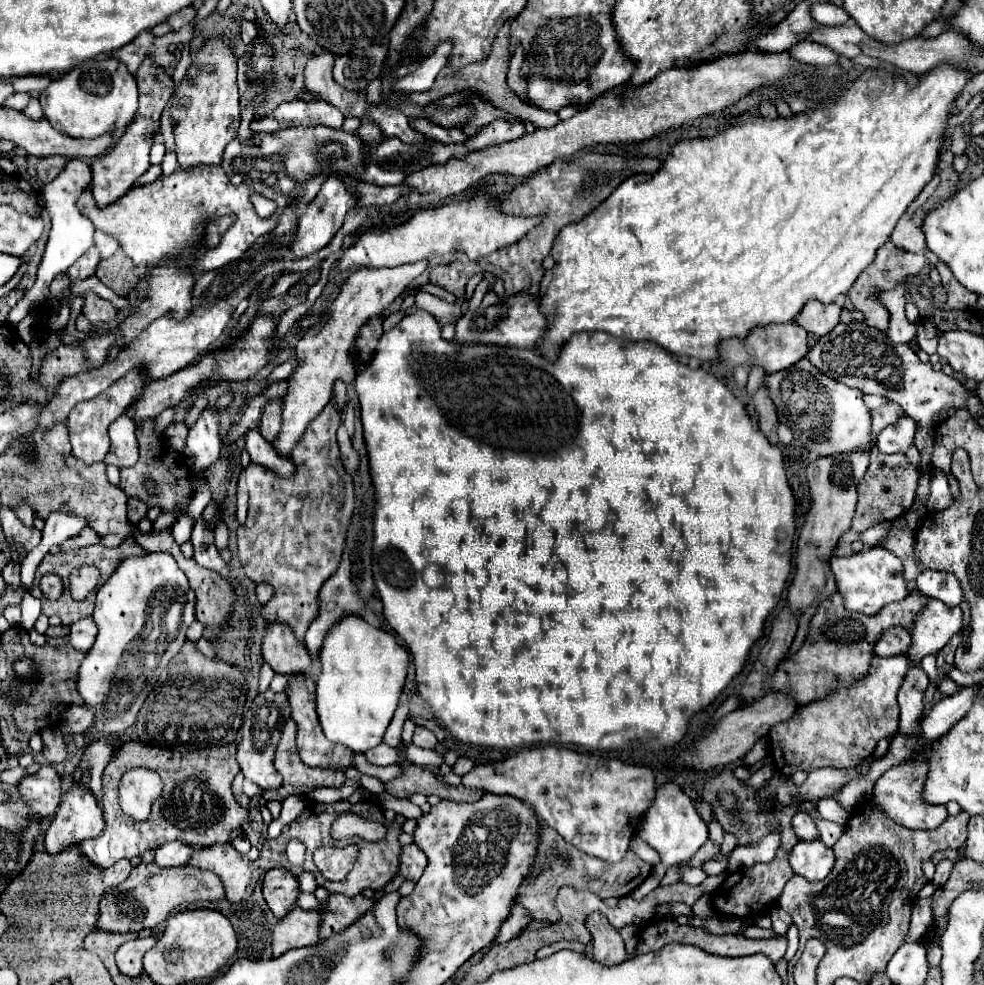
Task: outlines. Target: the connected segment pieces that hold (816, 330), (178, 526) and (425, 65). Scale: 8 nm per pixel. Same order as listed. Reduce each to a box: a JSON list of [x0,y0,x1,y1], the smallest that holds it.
[[795,300,841,338],[171,516,195,544],[395,40,453,92]]

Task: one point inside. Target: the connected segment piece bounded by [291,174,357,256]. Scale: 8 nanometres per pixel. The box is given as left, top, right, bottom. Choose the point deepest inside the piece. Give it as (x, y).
(324, 216)

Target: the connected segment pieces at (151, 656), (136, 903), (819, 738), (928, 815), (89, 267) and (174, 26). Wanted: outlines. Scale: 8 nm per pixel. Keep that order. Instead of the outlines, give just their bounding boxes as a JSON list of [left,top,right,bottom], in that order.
[[77,552,195,734],[95,864,223,932],[775,654,909,770],[871,750,949,830],[67,246,99,282],[167,6,197,32]]

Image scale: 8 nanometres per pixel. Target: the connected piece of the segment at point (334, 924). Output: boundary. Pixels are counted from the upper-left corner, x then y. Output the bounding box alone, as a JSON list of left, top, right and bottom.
[319,887,384,940]

